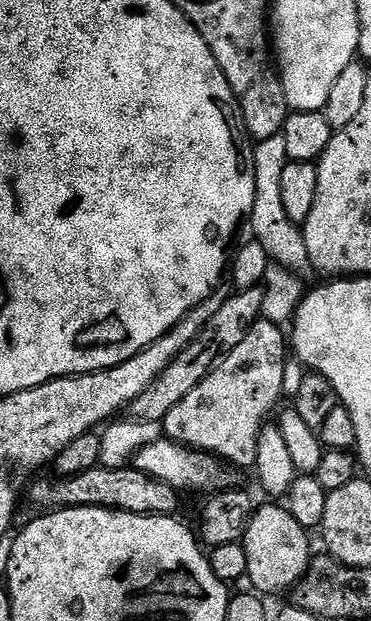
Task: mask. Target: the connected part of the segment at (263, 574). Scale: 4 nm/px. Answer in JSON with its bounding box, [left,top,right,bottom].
[241,502,313,593]

